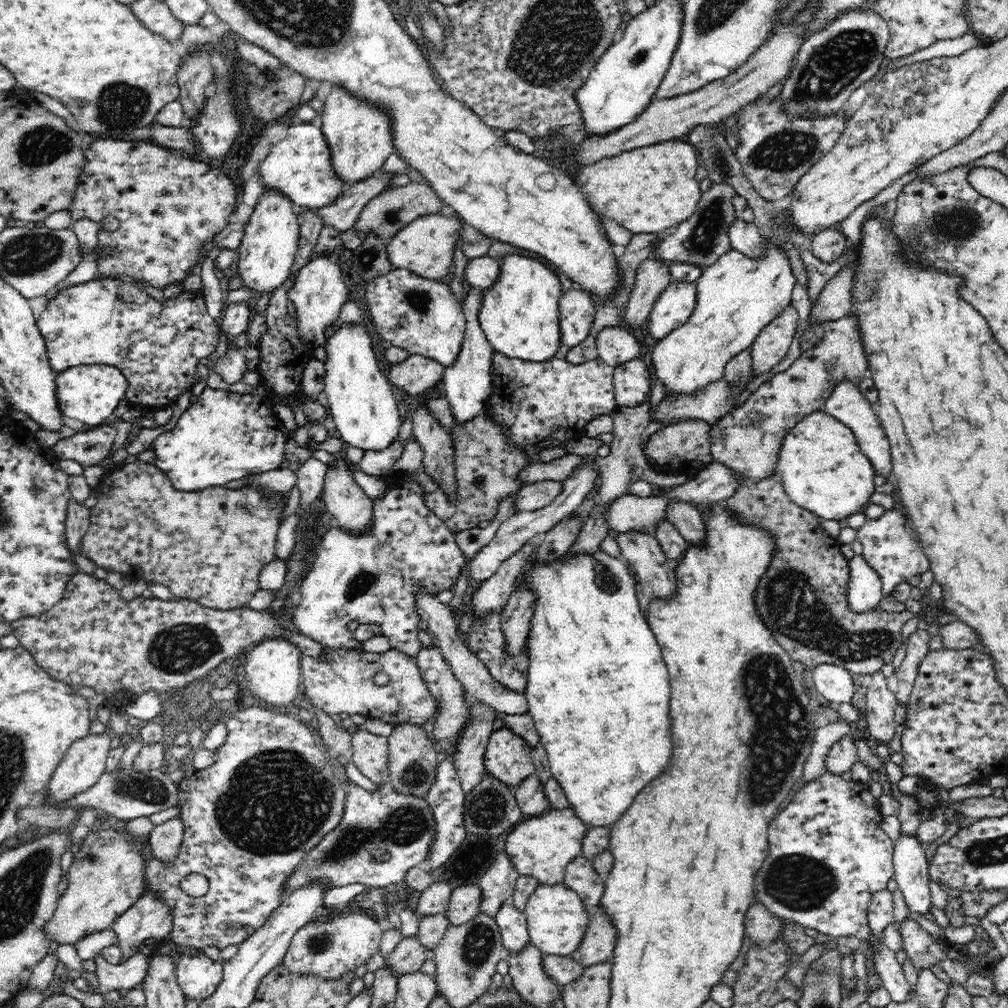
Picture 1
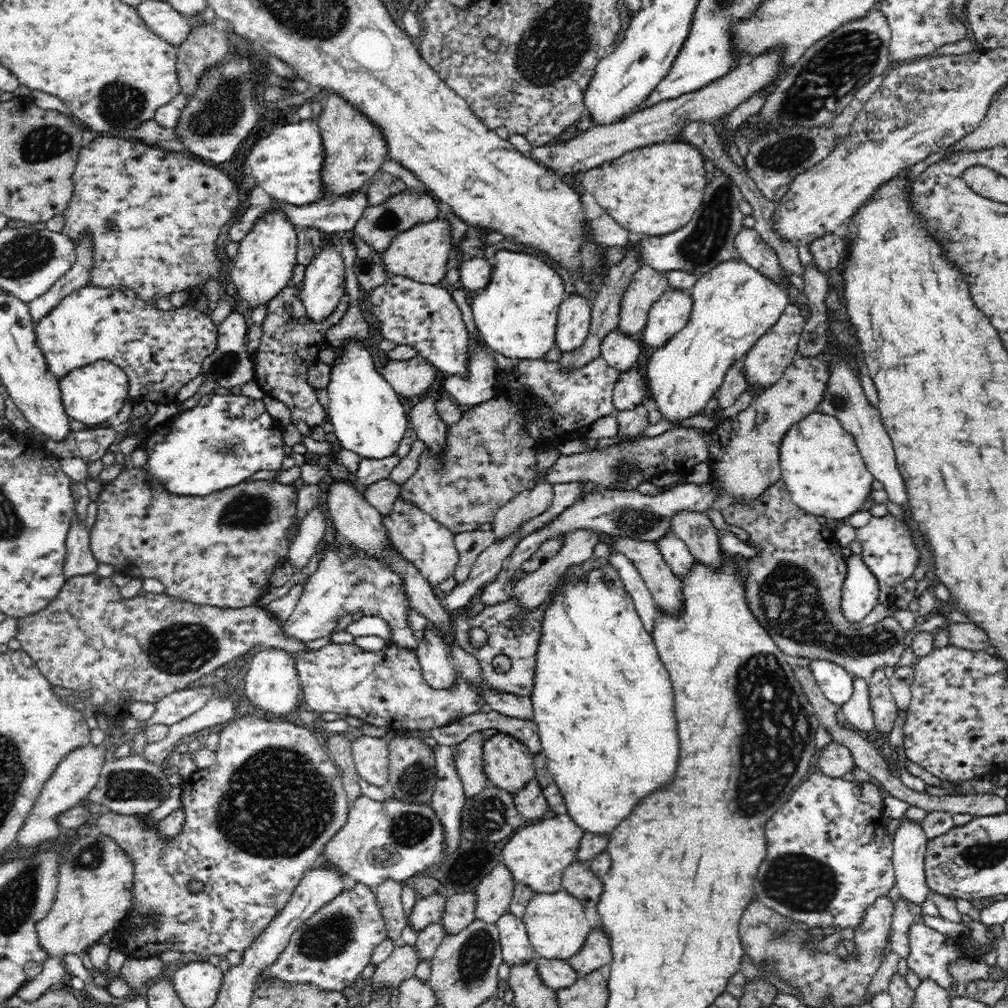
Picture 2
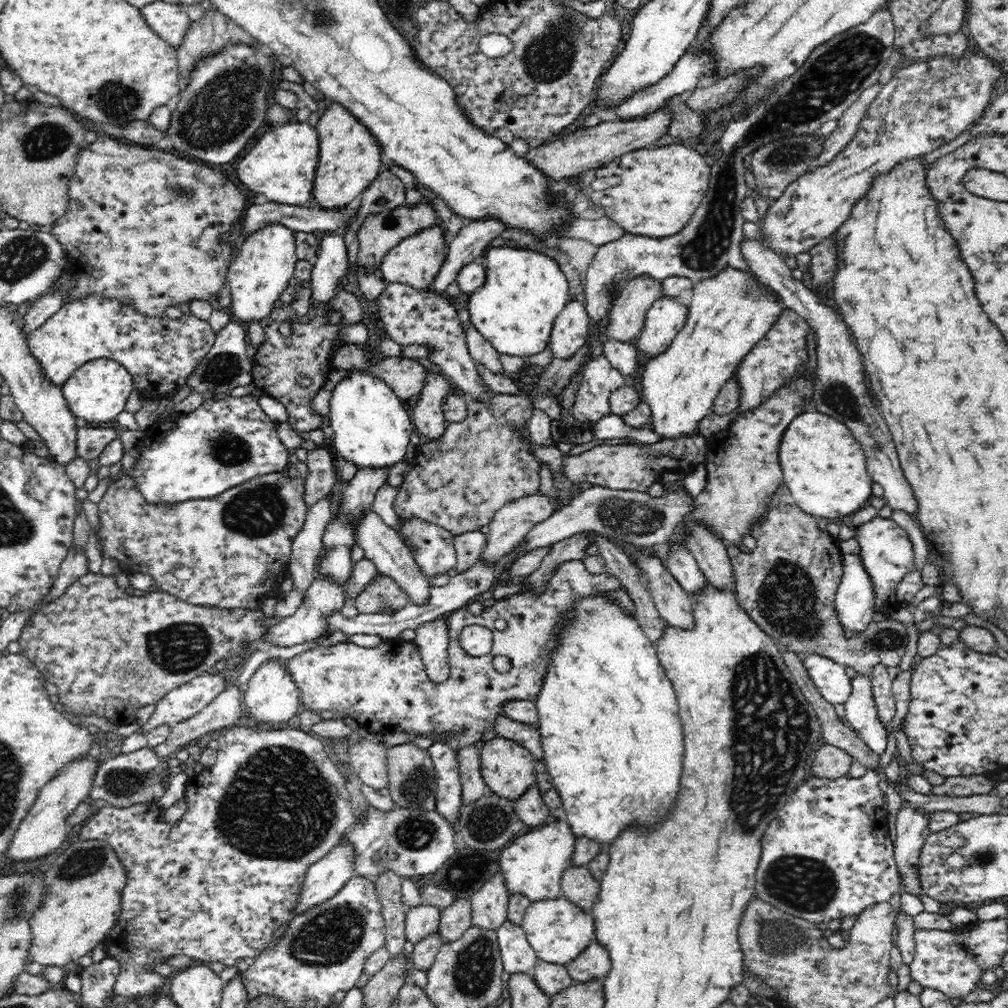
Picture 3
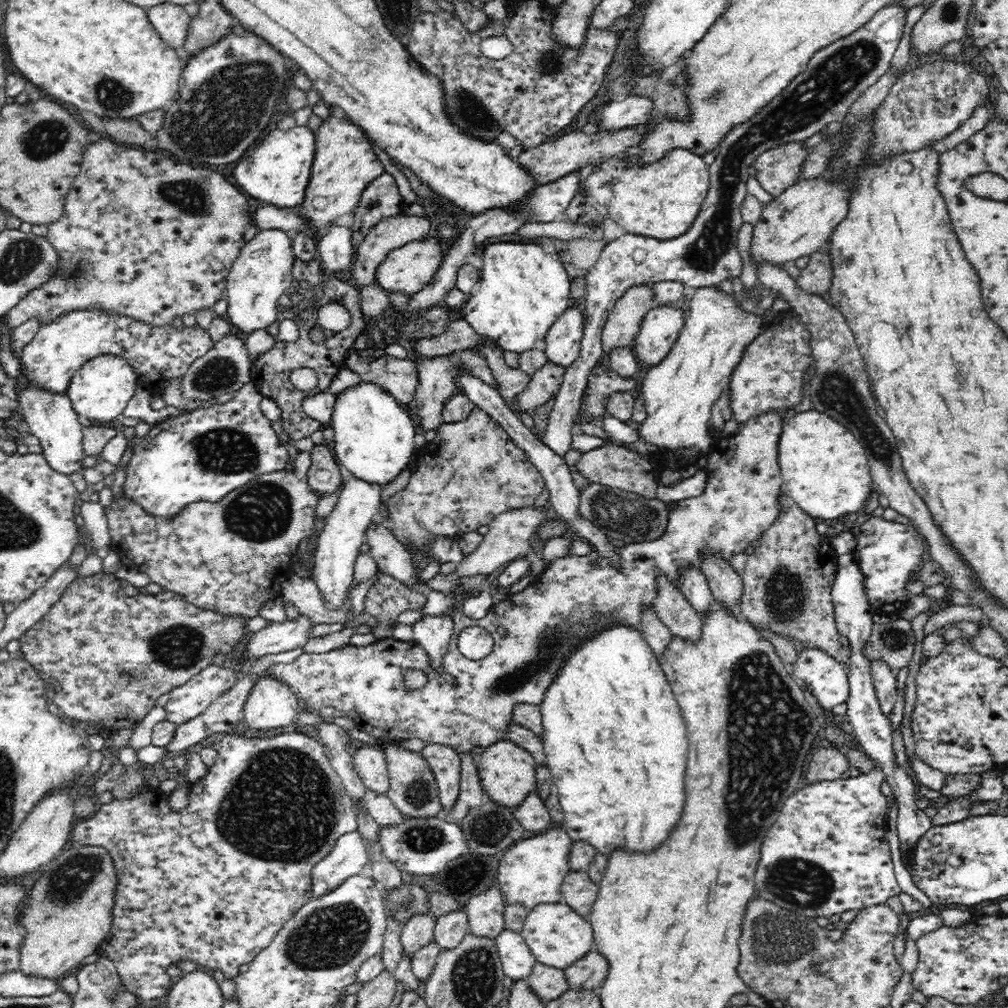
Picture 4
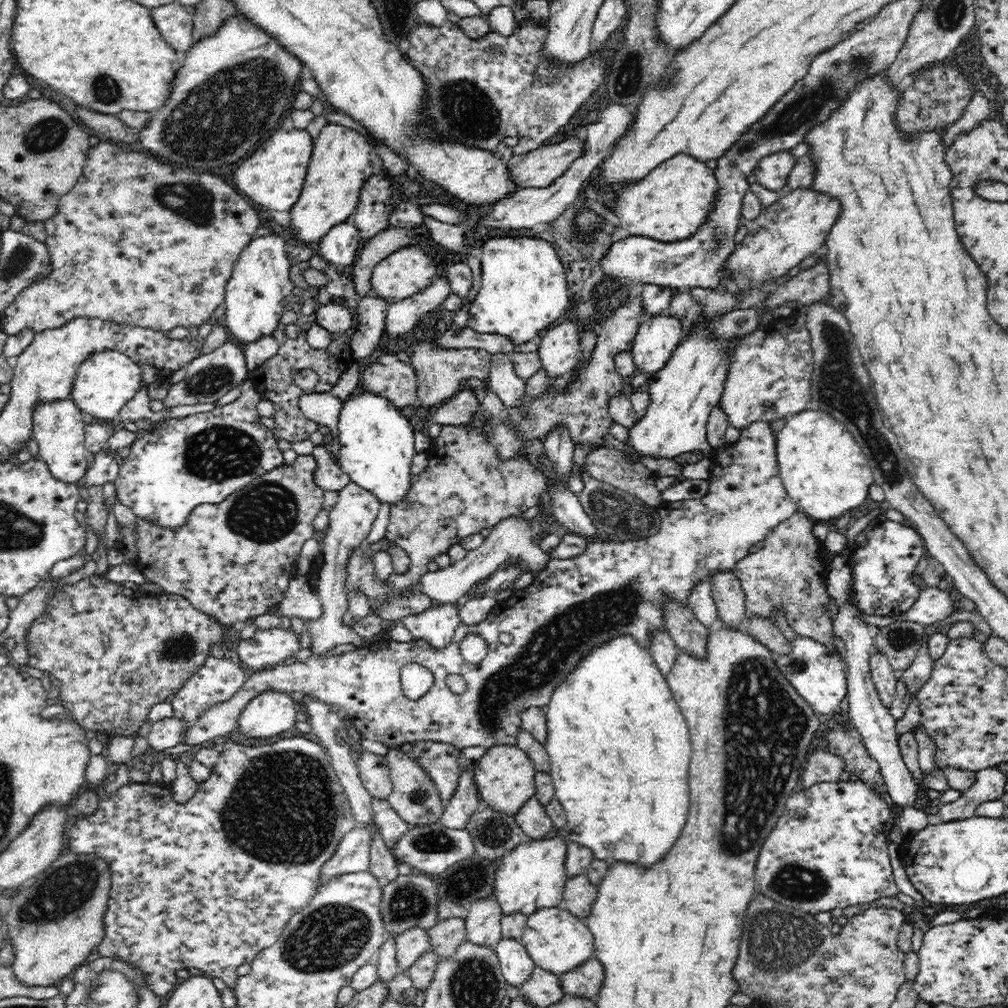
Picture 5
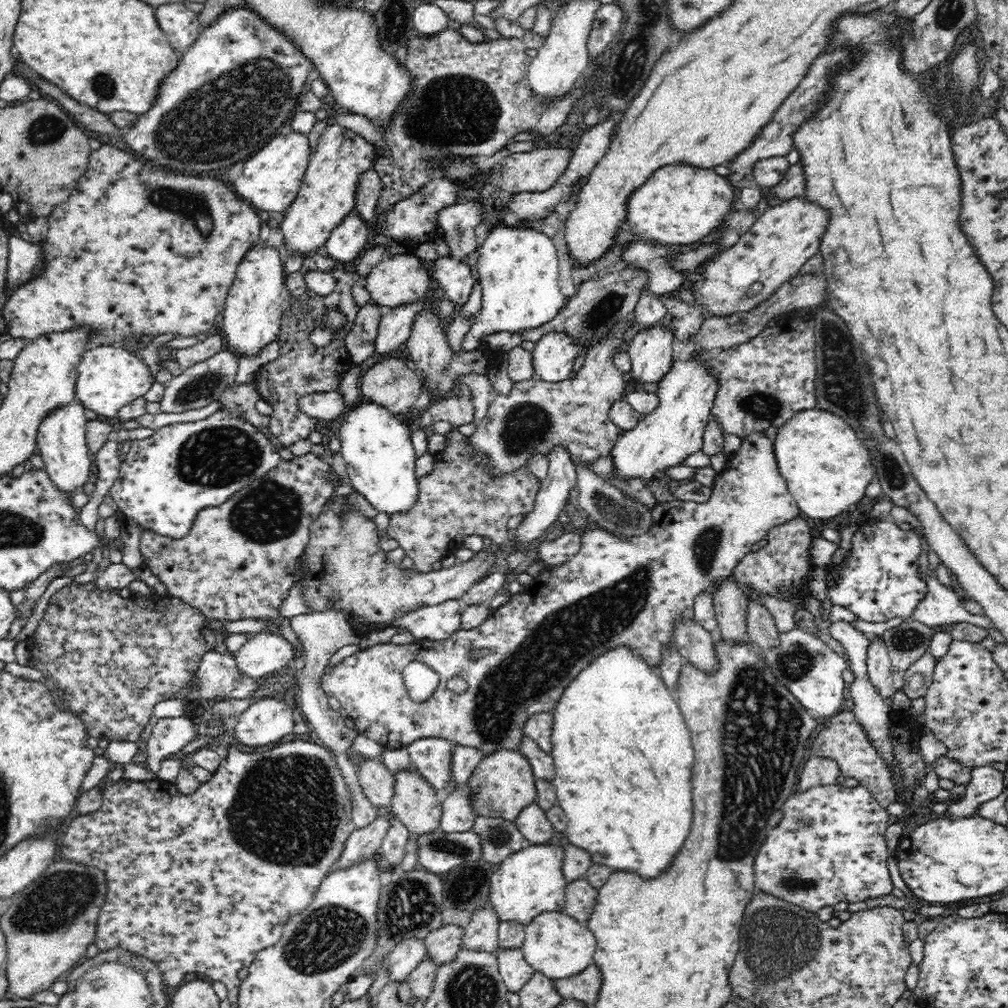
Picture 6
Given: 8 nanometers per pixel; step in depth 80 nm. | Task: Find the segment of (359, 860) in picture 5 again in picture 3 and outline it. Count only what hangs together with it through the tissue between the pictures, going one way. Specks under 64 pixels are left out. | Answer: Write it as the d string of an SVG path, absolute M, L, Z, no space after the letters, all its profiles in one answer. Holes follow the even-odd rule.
M339 841L324 858L311 864L303 888L297 895L298 904L292 910L292 917L322 904L342 889L355 876L354 860L354 845L348 841Z

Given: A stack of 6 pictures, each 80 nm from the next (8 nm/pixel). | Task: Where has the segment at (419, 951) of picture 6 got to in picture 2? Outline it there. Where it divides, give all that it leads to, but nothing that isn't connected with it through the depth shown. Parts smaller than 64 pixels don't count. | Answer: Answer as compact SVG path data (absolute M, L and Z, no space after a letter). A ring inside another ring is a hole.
M446 893L430 894L419 897L407 917L407 924L412 926L416 932L424 930L430 924L441 922L445 909Z

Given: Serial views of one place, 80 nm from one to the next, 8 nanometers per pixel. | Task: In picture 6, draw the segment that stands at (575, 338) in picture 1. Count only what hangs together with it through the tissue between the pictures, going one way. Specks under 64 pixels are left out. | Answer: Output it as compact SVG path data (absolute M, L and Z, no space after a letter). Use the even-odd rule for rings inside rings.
M563 332L541 336L532 351L535 378L552 383L569 379L574 359L583 352L578 344L574 344L572 337Z

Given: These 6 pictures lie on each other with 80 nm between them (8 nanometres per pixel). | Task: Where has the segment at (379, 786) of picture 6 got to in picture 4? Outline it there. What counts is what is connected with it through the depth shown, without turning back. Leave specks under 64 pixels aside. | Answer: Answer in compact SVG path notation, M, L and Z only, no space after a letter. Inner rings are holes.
M358 744L352 758L354 768L367 790L387 794L390 785L384 747L376 749L370 745Z

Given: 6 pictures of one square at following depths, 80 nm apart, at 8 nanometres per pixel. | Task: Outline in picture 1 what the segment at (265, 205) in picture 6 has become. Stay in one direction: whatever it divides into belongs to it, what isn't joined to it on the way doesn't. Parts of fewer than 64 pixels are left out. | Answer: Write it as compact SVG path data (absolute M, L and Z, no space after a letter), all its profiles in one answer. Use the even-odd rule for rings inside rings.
M318 122L290 126L286 138L270 146L268 156L258 168L264 187L288 197L296 207L314 210L325 207L336 202L336 198L349 187L332 169L330 147Z

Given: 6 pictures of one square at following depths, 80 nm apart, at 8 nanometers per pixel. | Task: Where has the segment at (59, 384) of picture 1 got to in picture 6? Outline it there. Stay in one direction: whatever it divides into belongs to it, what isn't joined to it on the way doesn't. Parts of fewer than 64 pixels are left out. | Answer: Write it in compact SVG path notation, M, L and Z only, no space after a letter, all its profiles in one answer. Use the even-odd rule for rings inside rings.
M102 345L86 349L76 370L78 371L75 384L76 401L85 409L96 412L98 416L108 418L117 416L122 407L132 405L132 402L144 397L155 382L150 368L142 359L122 346Z

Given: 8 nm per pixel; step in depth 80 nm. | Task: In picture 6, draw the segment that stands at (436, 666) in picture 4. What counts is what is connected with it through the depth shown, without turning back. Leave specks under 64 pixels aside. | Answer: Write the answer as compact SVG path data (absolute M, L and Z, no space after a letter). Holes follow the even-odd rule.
M448 600L443 604L410 612L394 623L380 624L383 627L404 628L416 639L446 640L461 630L460 601Z

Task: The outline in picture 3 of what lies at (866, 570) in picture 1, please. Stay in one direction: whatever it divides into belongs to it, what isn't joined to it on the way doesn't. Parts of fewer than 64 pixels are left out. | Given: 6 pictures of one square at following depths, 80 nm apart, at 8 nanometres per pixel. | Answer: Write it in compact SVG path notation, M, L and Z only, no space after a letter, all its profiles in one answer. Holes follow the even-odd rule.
M842 555L843 575L835 594L838 619L844 631L864 633L873 622L875 596L860 555Z

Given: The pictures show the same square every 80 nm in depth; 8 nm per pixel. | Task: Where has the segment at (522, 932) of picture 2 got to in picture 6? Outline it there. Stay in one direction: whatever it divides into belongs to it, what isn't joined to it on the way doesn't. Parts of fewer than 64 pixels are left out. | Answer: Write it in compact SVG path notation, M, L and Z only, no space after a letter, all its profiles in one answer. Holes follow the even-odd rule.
M500 948L497 950L499 973L510 992L518 992L532 978L534 969L526 962L520 948Z

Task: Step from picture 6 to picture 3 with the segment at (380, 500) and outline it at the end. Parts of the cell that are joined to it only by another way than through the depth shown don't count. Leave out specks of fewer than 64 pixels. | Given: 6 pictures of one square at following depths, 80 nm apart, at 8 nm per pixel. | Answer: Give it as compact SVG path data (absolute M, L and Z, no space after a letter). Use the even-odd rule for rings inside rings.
M346 370L348 376L338 380L336 386L332 388L332 399L326 423L328 423L333 433L333 444L336 448L336 454L339 458L348 460L356 465L357 470L362 468L386 468L403 462L406 448L410 444L410 436L415 432L415 426L412 424L408 412L402 406L402 401L396 397L396 393L379 378L376 378L371 372L365 370Z

